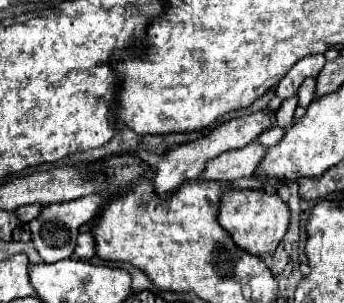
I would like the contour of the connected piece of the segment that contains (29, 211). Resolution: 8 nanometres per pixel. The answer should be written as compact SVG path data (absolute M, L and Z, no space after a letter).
M34 203L34 205L22 205L20 209L16 209L16 213L22 223L30 223L32 219L36 219L40 215L40 209L42 209L42 205Z

